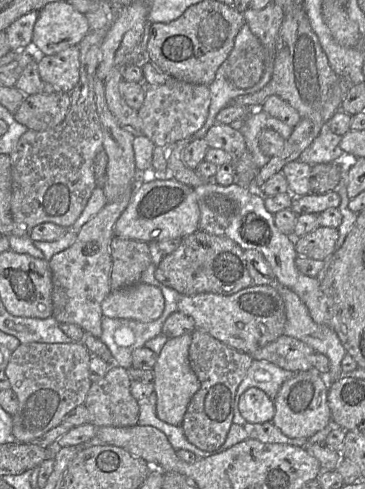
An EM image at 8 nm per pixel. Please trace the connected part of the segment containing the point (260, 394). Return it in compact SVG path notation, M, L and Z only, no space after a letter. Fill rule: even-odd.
M248 388L238 402L238 408L249 423L272 422L275 414L274 400L259 388Z

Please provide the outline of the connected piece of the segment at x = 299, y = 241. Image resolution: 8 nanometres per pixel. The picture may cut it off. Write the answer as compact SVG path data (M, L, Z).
M319 226L300 238L294 238L295 250L298 256L327 260L335 252L338 236L337 228Z

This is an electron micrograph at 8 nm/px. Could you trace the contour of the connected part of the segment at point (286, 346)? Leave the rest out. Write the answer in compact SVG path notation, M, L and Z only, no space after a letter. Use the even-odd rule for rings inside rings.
M281 335L252 354L256 360L266 360L294 373L314 370L316 352L304 342L287 335Z

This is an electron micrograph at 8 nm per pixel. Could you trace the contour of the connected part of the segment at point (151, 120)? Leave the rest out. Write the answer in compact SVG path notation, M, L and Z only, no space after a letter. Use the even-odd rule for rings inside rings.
M173 78L157 86L147 86L142 106L137 111L141 120L141 133L155 145L172 146L179 140L190 137L206 122L211 103L207 85L192 84Z

